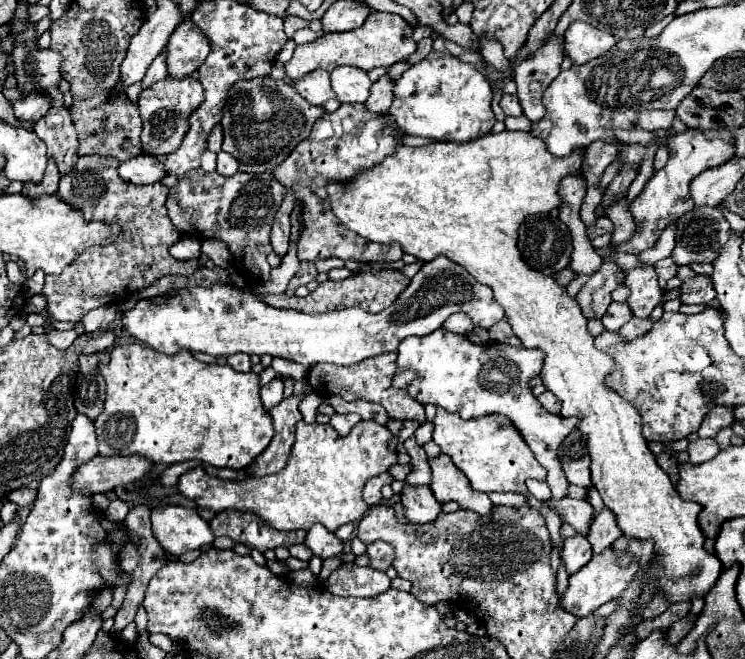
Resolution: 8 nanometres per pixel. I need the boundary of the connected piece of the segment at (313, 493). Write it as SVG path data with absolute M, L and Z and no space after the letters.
M301 420L301 424L297 424L291 458L281 472L265 478L255 476L229 482L209 476L199 466L185 472L177 488L201 508L211 508L213 512L227 508L253 512L275 530L309 530L321 522L329 532L335 532L339 526L357 522L367 514L369 504L363 500L365 482L397 464L397 452L389 450L391 438L393 434L373 420L361 420L347 436L339 436L329 424L305 424Z

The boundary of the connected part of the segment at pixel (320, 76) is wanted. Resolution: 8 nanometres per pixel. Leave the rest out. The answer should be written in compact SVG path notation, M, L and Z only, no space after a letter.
M313 70L305 74L301 80L295 80L293 86L309 104L315 104L315 106L321 106L329 98L335 98L331 90L329 72L325 70Z

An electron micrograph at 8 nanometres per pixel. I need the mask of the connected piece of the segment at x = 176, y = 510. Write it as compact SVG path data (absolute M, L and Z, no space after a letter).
M165 504L151 510L153 534L159 544L173 556L197 550L215 540L209 524L197 514L195 508Z

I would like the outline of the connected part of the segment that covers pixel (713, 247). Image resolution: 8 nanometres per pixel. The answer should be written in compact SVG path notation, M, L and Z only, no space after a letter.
M695 206L677 220L673 260L683 266L691 262L713 262L729 240L729 222L721 208Z

